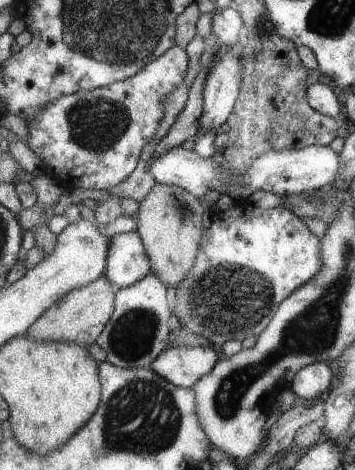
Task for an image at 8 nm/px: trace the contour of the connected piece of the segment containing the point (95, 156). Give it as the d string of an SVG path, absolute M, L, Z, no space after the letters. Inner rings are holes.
M178 44L171 48L166 54L163 54L159 59L148 64L143 71L140 71L136 76L129 78L125 81L116 81L107 87L100 87L93 89L92 91L78 91L71 95L61 96L58 100L50 103L43 111L39 112L39 115L31 122L26 124L28 127L28 146L29 148L42 160L43 170L54 177L57 182L60 182L67 191L77 189L78 187L83 189L90 189L96 191L109 191L115 186L118 186L121 182L124 182L139 165L142 158L144 148L154 140L154 136L158 134L165 115L167 114L167 99L179 88L183 83L182 80L186 78L186 72L188 72L188 54L186 50Z

